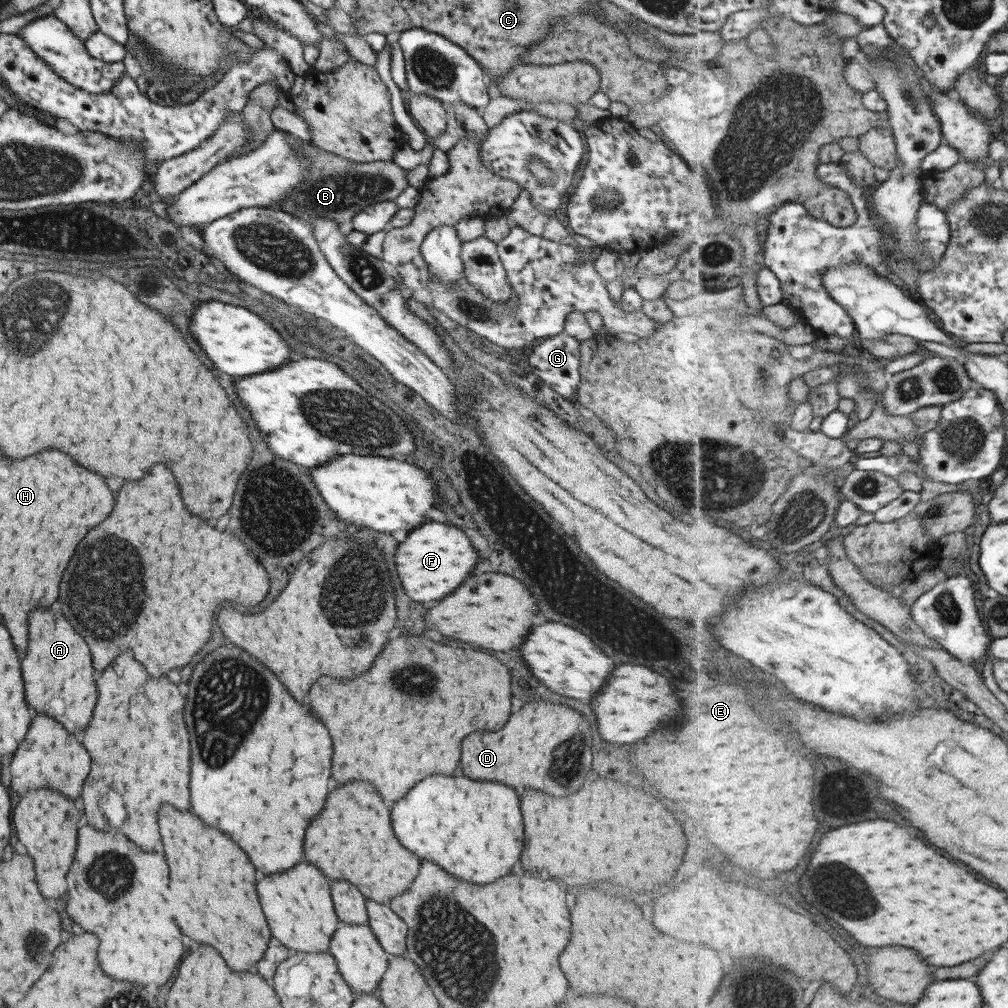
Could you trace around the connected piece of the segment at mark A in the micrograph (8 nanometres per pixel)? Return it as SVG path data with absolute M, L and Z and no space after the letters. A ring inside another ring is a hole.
M51 610L29 612L29 640L27 654L21 660L21 678L25 702L49 718L55 718L67 732L75 734L85 730L95 706L95 680L91 658L81 636L65 622L61 614Z

